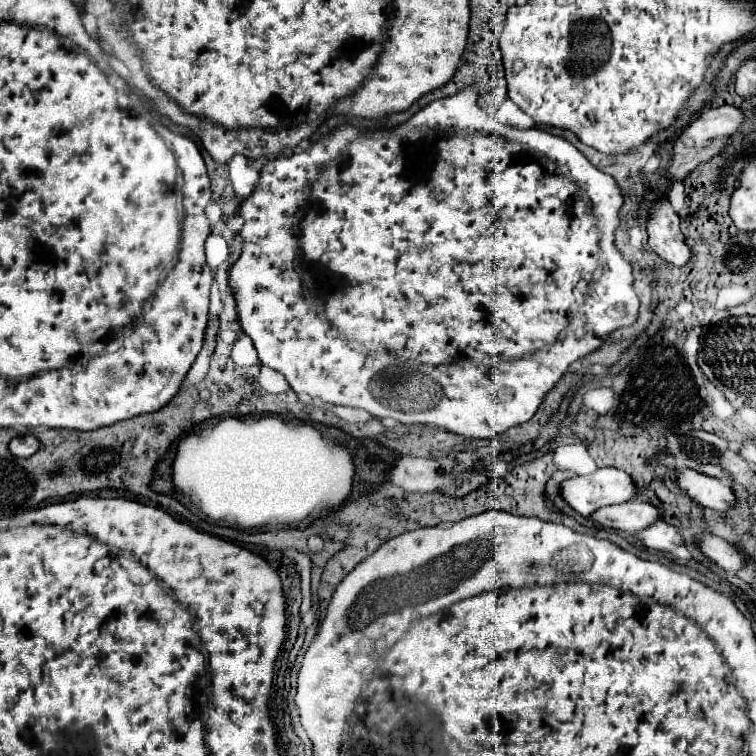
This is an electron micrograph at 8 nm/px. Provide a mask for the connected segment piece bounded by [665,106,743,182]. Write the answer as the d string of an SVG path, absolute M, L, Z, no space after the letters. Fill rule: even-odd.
M719 106L719 108L709 108L709 110L701 112L673 140L673 156L671 156L671 162L667 166L667 174L665 176L671 182L683 182L699 162L711 160L725 146L725 138L729 138L729 136L733 136L733 134L739 132L741 122L743 122L743 114L735 106Z

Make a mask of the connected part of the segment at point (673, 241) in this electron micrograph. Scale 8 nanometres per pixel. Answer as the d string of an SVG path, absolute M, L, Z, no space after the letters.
M661 194L647 216L649 246L663 260L673 266L685 266L689 262L689 248L679 230L679 216L673 210L667 194Z

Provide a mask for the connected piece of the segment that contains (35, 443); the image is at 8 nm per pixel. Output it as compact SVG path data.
M31 434L27 436L17 436L9 442L9 452L15 456L15 458L29 458L33 456L37 450L39 450L39 440Z

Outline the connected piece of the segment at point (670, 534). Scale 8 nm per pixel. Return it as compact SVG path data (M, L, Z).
M657 520L653 522L651 526L647 526L645 530L641 530L637 536L637 542L645 548L651 548L651 550L673 550L677 544L681 544L681 536L677 534L677 528L663 522L663 520Z

